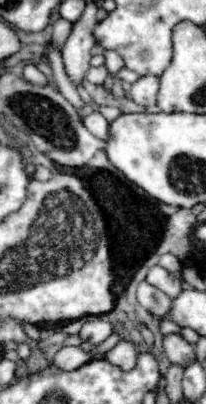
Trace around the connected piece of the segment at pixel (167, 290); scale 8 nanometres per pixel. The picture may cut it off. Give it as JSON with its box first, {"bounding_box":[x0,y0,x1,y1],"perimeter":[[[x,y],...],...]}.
{"bounding_box":[146,266,182,298],"perimeter":[[[154,266],[150,268],[146,280],[156,286],[158,290],[162,290],[164,294],[168,294],[170,298],[176,298],[180,292],[182,292],[182,280],[172,276],[168,270],[164,270],[162,266]]]}

